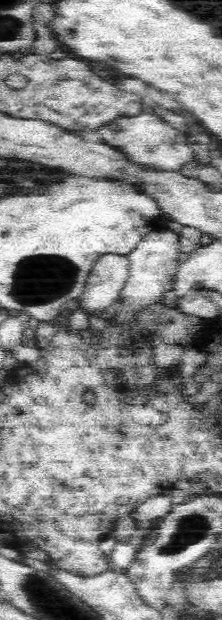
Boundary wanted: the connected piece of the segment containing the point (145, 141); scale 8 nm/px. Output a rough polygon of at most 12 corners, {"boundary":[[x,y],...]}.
{"boundary":[[150,111],[98,129],[130,160],[179,170],[194,158],[186,133]]}

